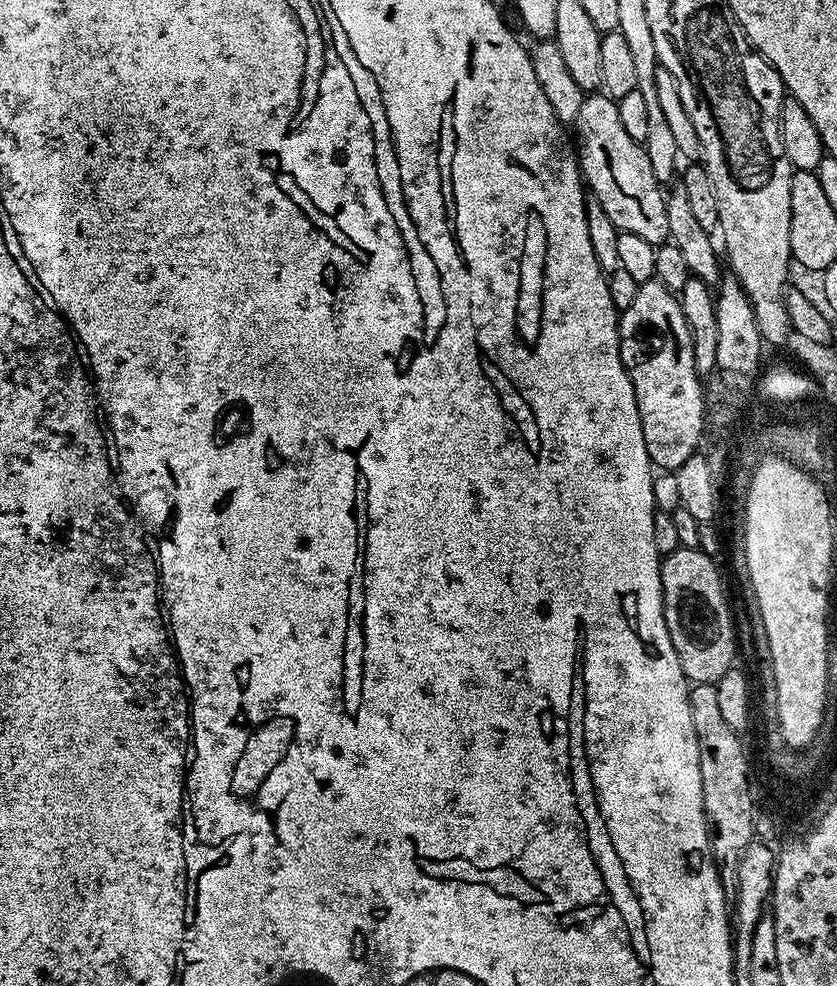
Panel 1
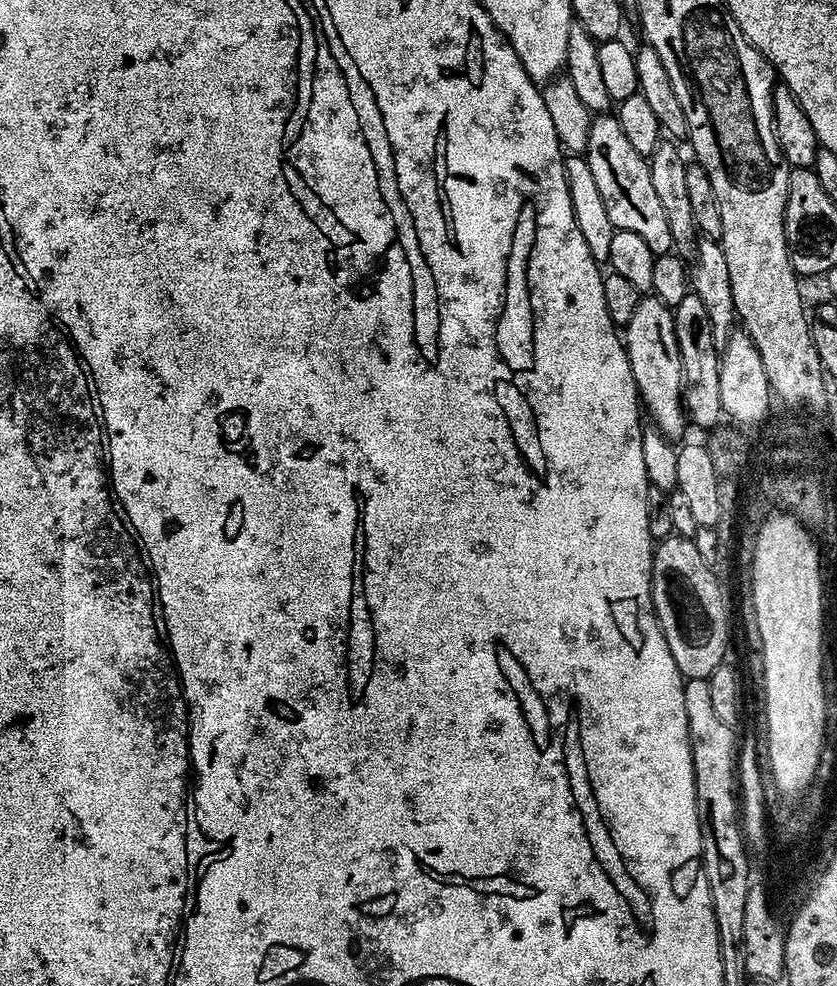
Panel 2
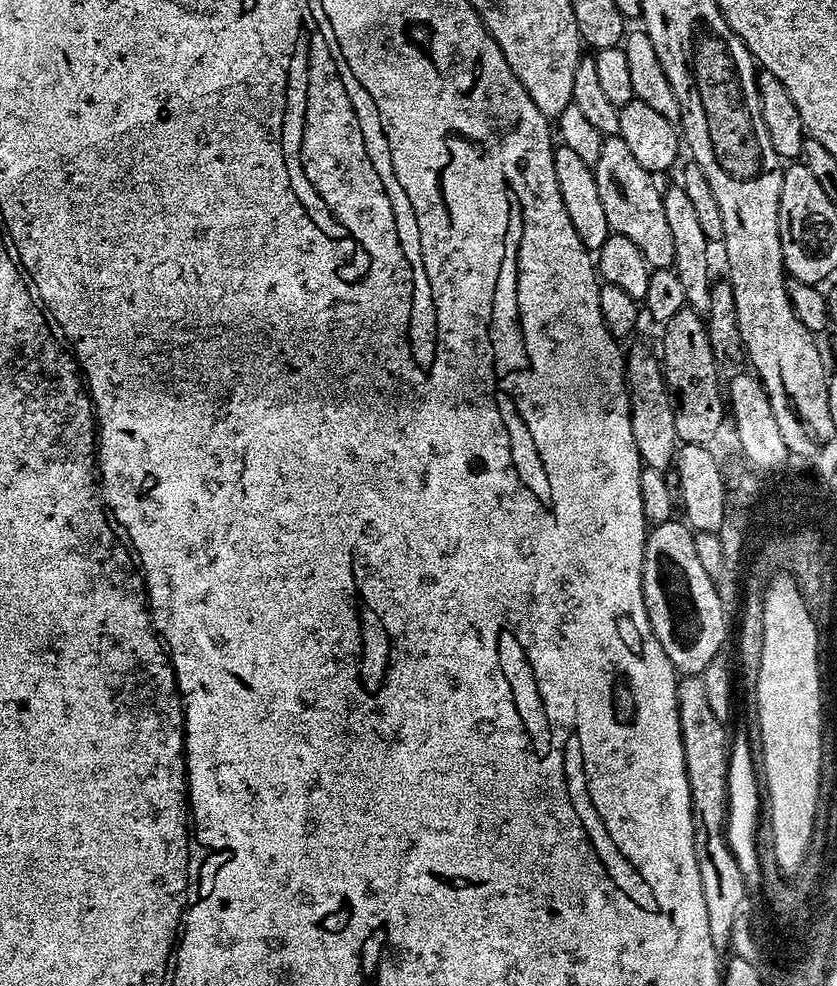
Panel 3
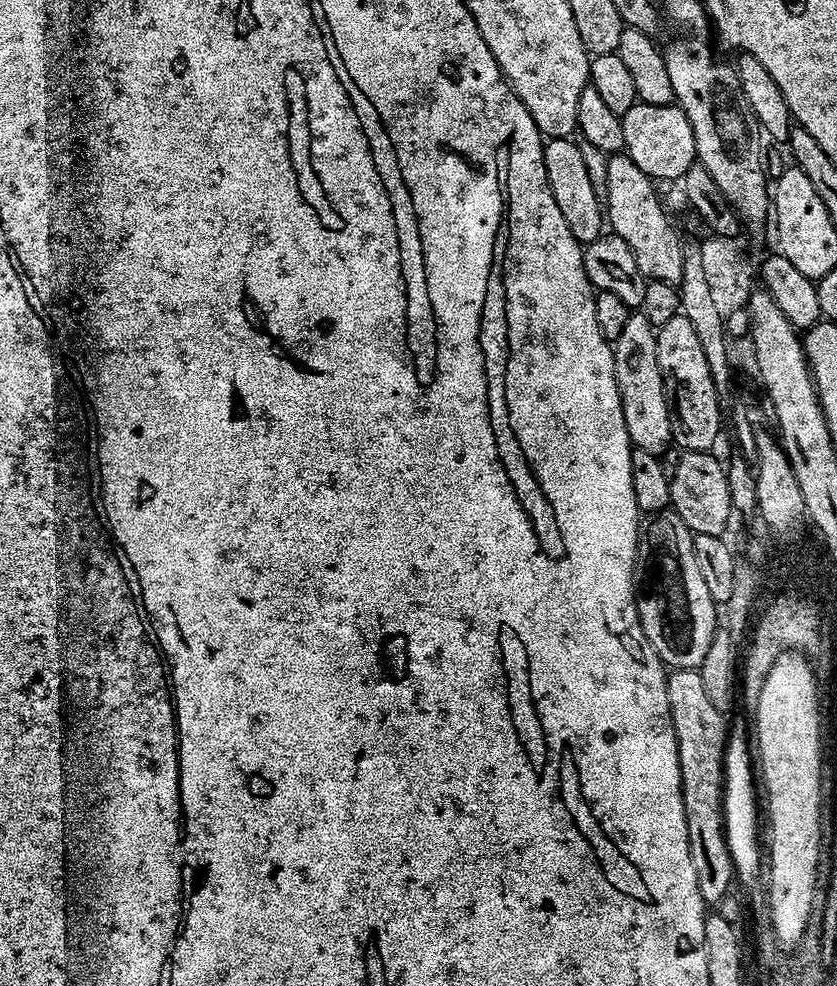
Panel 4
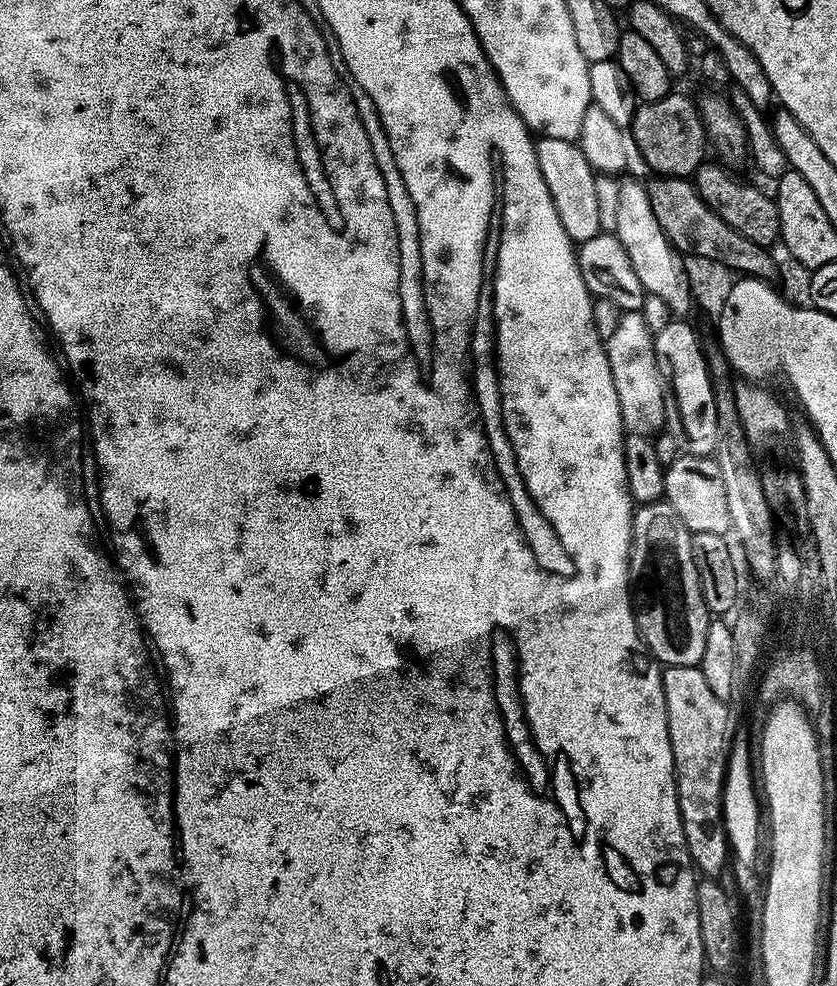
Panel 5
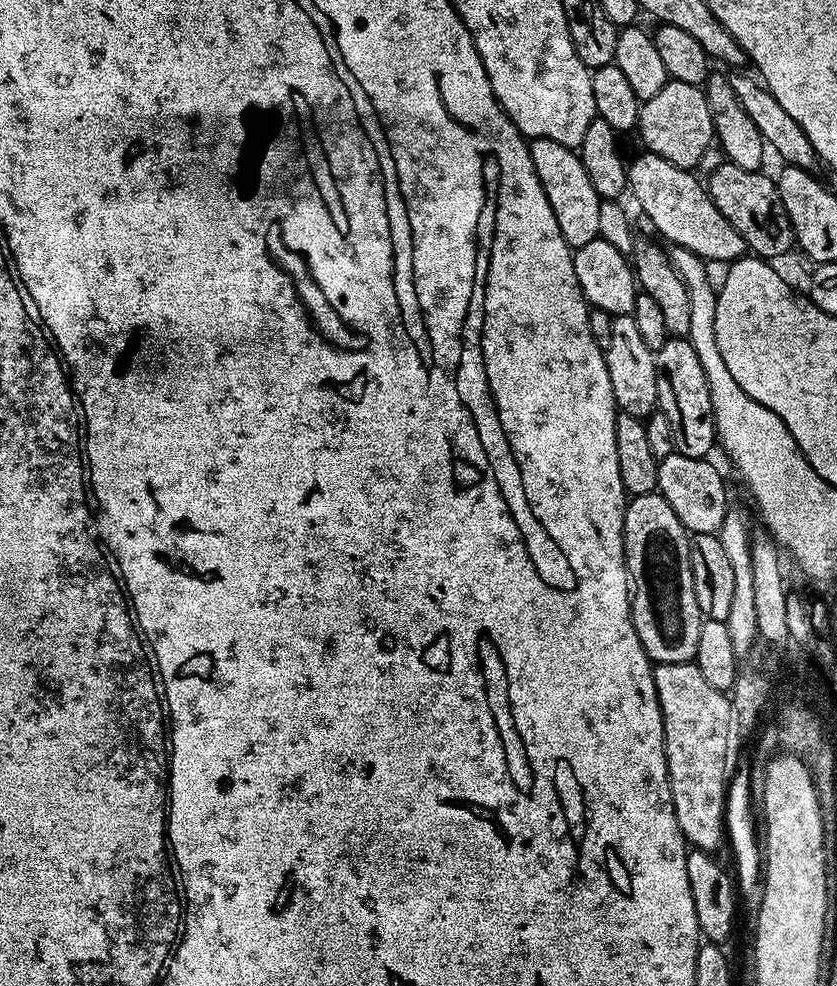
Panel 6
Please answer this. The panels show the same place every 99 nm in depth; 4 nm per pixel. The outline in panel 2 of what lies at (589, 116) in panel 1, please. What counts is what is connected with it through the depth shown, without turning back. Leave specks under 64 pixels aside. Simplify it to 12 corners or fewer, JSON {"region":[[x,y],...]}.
{"region":[[615,115],[593,119],[586,159],[612,227],[671,253],[648,160]]}

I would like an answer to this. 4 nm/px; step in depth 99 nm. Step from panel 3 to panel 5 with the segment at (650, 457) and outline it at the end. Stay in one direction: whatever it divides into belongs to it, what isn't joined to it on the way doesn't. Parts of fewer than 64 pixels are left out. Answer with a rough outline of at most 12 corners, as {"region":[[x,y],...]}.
{"region":[[621,315],[606,351],[625,433],[665,427],[654,332]]}

